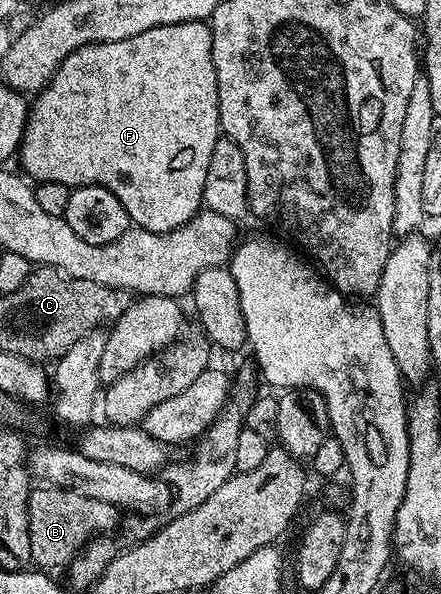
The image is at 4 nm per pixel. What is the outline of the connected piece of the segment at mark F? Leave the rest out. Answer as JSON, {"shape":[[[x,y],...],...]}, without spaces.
{"shape":[[[188,19],[186,23],[163,25],[147,29],[147,33],[139,33],[135,37],[127,37],[123,41],[107,41],[92,43],[75,49],[59,65],[53,74],[52,81],[39,92],[28,108],[28,119],[19,148],[20,170],[30,180],[37,183],[58,183],[75,187],[106,187],[123,205],[129,214],[129,222],[133,227],[142,227],[151,233],[167,233],[191,221],[203,207],[203,185],[207,181],[207,165],[211,165],[211,157],[215,153],[215,145],[222,138],[221,114],[219,113],[219,93],[215,77],[215,61],[213,60],[213,29],[208,22],[199,19]]]}

